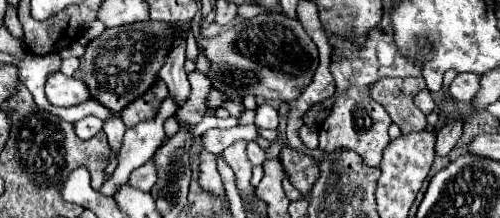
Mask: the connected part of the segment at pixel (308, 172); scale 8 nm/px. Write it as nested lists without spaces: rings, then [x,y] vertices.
[[[284,147],[280,151],[278,159],[280,159],[290,183],[298,191],[302,191],[302,195],[306,195],[318,177],[318,165],[308,155],[304,155],[292,147]]]

